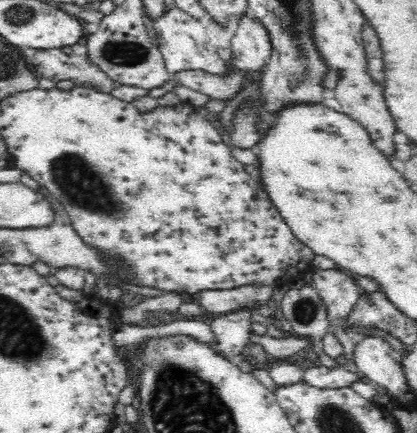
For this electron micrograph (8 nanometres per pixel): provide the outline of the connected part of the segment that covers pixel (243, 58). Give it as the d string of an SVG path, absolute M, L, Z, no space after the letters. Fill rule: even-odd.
M243 16L231 38L230 64L243 73L261 71L271 54L270 42L267 31L257 21Z

